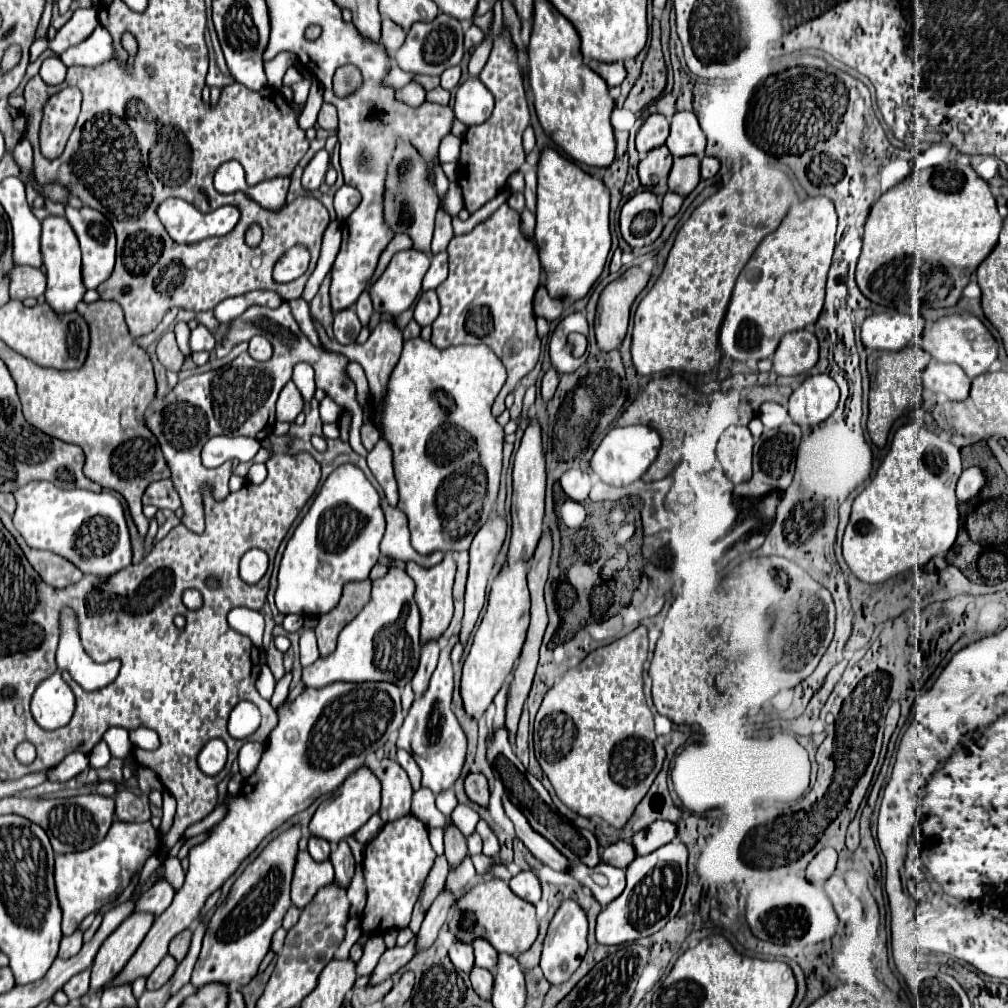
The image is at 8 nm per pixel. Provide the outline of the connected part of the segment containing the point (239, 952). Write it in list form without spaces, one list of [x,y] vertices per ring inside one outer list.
[[[292,825],[290,829],[282,831],[236,879],[226,901],[216,909],[212,921],[206,927],[202,953],[192,973],[192,985],[204,987],[206,983],[236,983],[242,987],[256,977],[262,959],[270,951],[272,935],[282,927],[282,919],[292,907],[290,883],[298,857],[300,837],[300,825]]]

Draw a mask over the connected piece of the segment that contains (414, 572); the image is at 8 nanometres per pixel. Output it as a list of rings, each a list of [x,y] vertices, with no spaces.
[[[448,553],[444,561],[436,567],[424,569],[416,563],[406,563],[406,573],[414,579],[416,583],[416,603],[422,615],[422,627],[420,627],[420,643],[426,645],[430,639],[440,639],[442,633],[448,629],[450,619],[452,619],[452,585],[454,585],[454,573],[456,573],[456,563],[452,561],[452,555]]]

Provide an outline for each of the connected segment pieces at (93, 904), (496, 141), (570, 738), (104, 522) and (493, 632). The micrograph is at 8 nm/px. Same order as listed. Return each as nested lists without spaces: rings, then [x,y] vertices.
[[[114,821],[106,839],[88,851],[70,853],[70,855],[56,855],[56,889],[60,907],[64,913],[62,919],[62,933],[72,935],[78,925],[90,913],[98,911],[104,903],[112,903],[120,897],[132,877],[142,871],[144,863],[160,853],[160,833],[152,827],[152,823],[122,823]]]
[[[502,25],[500,35],[494,39],[494,47],[486,67],[480,73],[480,81],[490,89],[496,99],[496,107],[482,125],[470,127],[462,141],[462,155],[458,161],[458,183],[464,193],[464,207],[474,213],[484,203],[492,201],[508,183],[508,177],[520,169],[526,161],[522,149],[522,133],[530,125],[530,111],[524,91],[522,67],[518,61],[518,47],[506,25]]]
[[[640,625],[638,629],[634,629],[632,633],[624,635],[622,639],[616,639],[614,643],[610,645],[604,645],[596,651],[592,651],[578,667],[570,669],[544,697],[542,705],[540,705],[540,711],[536,715],[536,723],[534,723],[534,749],[536,749],[536,759],[542,767],[542,771],[546,773],[546,777],[550,779],[558,799],[568,807],[572,809],[574,813],[582,815],[582,817],[600,817],[604,821],[608,821],[612,827],[616,829],[622,829],[628,819],[634,815],[634,809],[638,807],[638,803],[644,799],[646,791],[650,789],[650,785],[654,783],[658,771],[662,769],[662,763],[664,763],[664,757],[666,757],[666,751],[664,751],[664,745],[658,739],[656,731],[654,731],[654,715],[652,711],[648,709],[646,705],[646,697],[644,697],[644,691],[642,691],[642,671],[644,671],[644,661],[648,657],[648,631],[644,625]]]
[[[32,481],[14,491],[16,495],[16,513],[12,517],[16,529],[22,533],[26,543],[34,549],[48,549],[54,551],[68,561],[72,561],[84,575],[112,575],[126,565],[132,563],[132,543],[126,525],[126,515],[120,499],[112,491],[86,491],[86,489],[60,489],[50,481]]]
[[[518,561],[500,569],[492,581],[492,591],[488,597],[488,607],[482,617],[482,623],[474,635],[470,653],[462,669],[460,693],[464,699],[464,709],[468,715],[476,717],[486,711],[508,675],[512,673],[518,655],[522,653],[526,631],[530,625],[530,591],[528,591],[528,561]]]

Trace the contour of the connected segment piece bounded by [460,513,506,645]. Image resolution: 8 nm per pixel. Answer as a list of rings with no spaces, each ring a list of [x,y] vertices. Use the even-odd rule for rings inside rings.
[[[490,515],[490,521],[477,532],[470,547],[470,573],[466,583],[466,611],[460,629],[460,643],[466,645],[486,602],[486,581],[496,561],[496,555],[506,537],[506,521]]]

